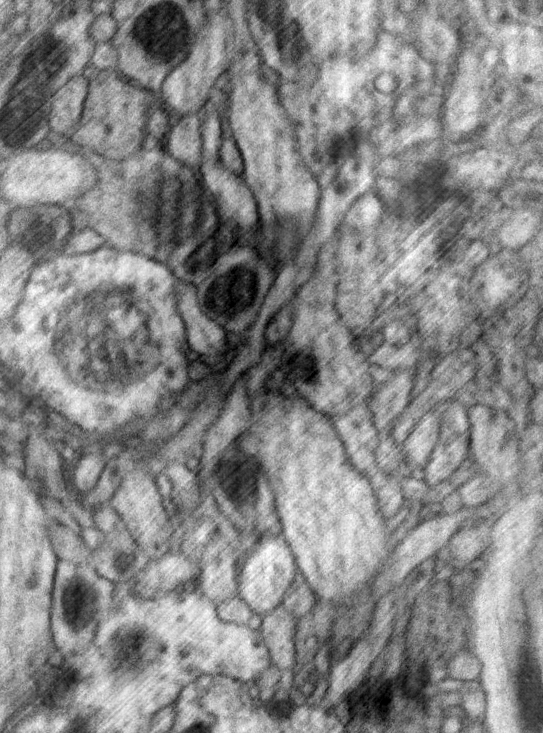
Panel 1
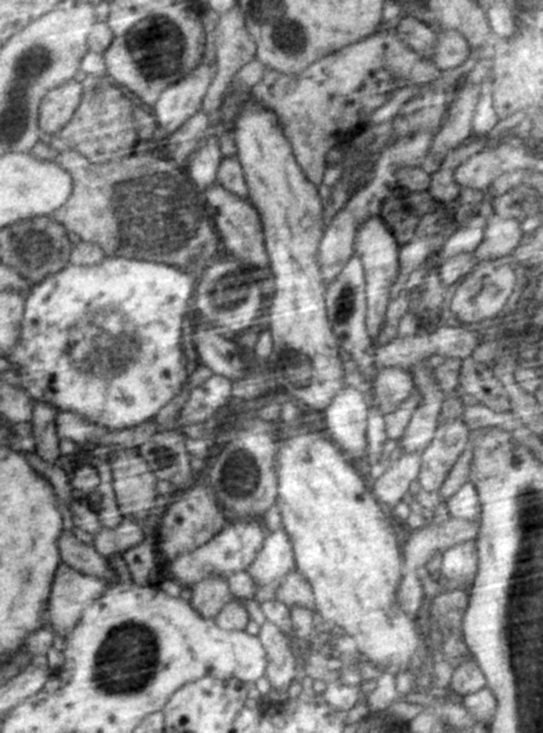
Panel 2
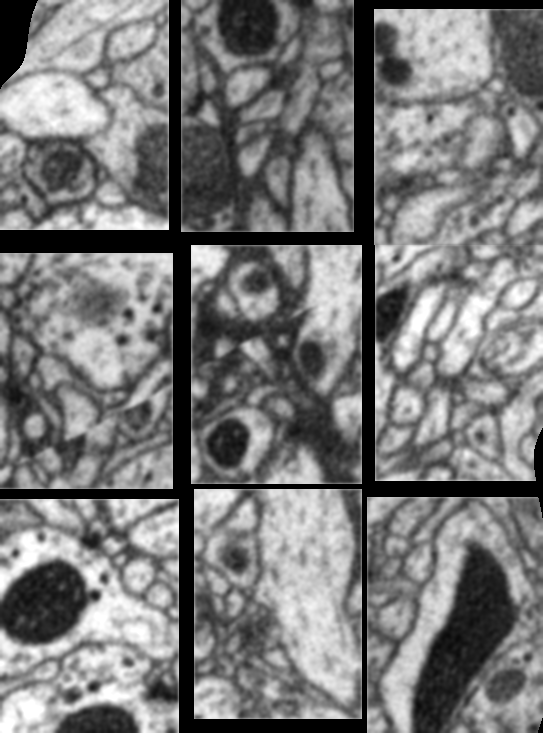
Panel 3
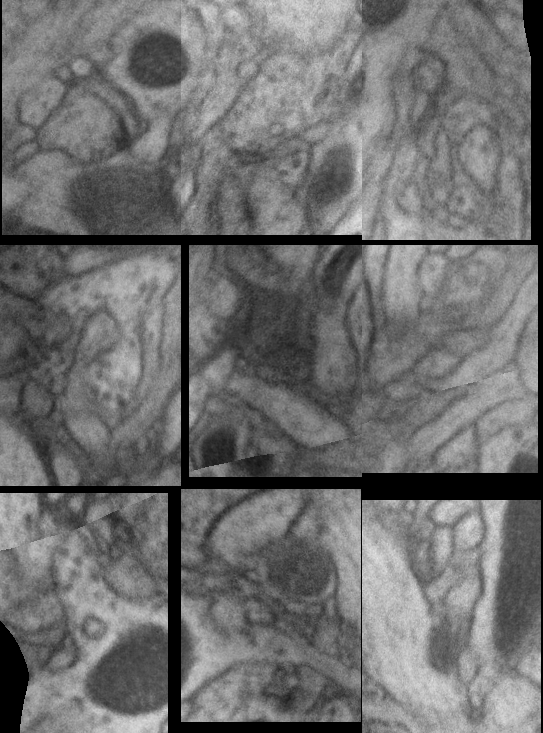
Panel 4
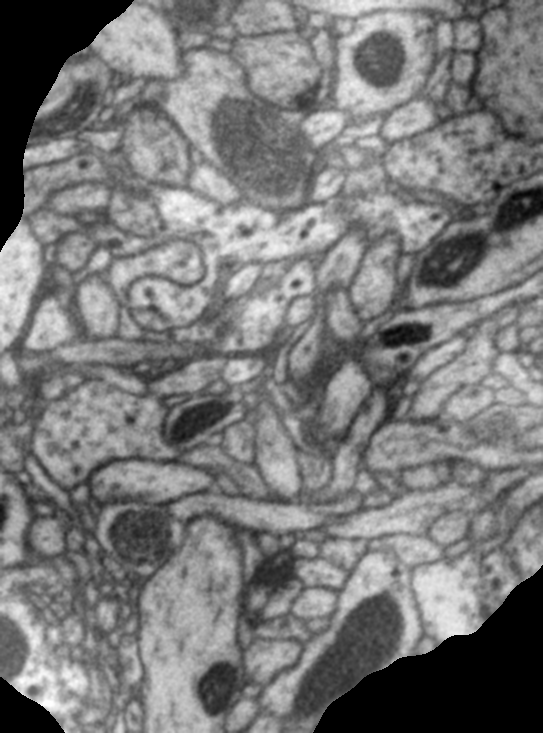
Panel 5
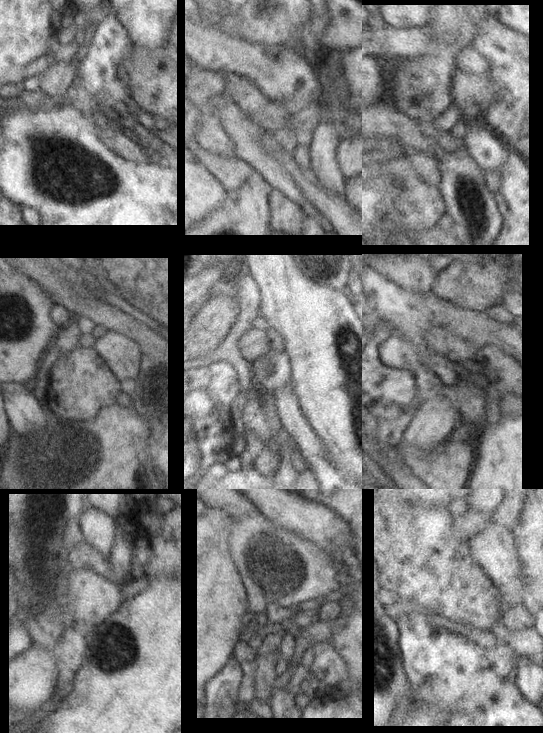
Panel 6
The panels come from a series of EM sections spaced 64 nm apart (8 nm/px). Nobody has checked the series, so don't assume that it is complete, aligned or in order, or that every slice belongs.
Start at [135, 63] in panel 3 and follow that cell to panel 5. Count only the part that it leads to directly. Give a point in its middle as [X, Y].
[282, 71]

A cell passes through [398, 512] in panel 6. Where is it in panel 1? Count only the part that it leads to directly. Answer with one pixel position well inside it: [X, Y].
[328, 117]

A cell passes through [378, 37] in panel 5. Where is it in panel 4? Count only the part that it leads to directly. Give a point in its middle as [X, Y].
[161, 54]

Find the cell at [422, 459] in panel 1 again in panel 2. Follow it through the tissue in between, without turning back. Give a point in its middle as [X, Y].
[424, 422]

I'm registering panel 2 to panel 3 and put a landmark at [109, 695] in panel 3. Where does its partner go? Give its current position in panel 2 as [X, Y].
[215, 730]

